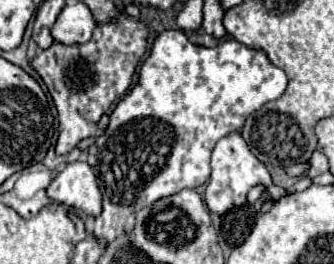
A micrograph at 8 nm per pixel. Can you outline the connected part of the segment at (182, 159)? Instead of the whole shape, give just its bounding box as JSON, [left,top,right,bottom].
[88,29,286,245]

